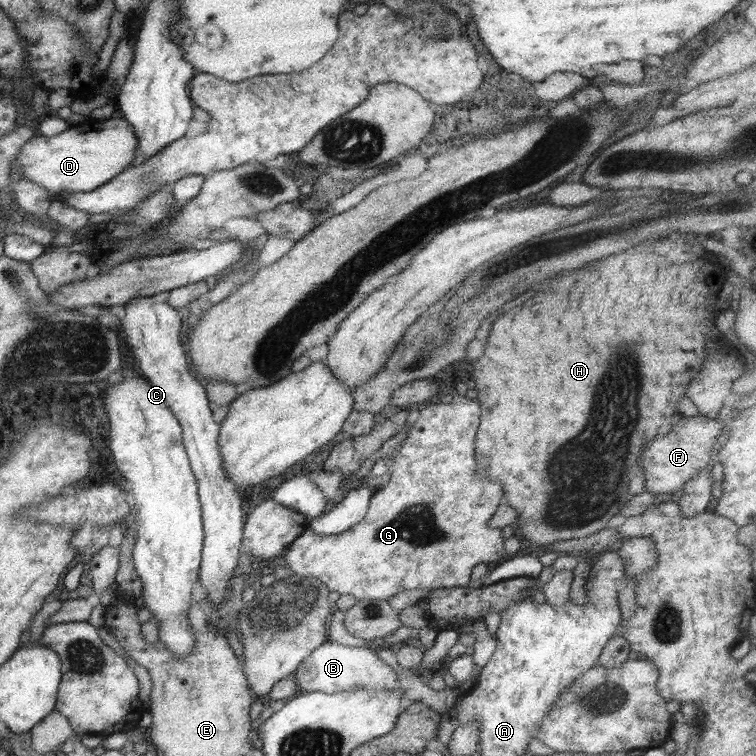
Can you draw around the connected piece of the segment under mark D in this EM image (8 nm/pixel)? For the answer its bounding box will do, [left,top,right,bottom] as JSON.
[13,119,137,197]

